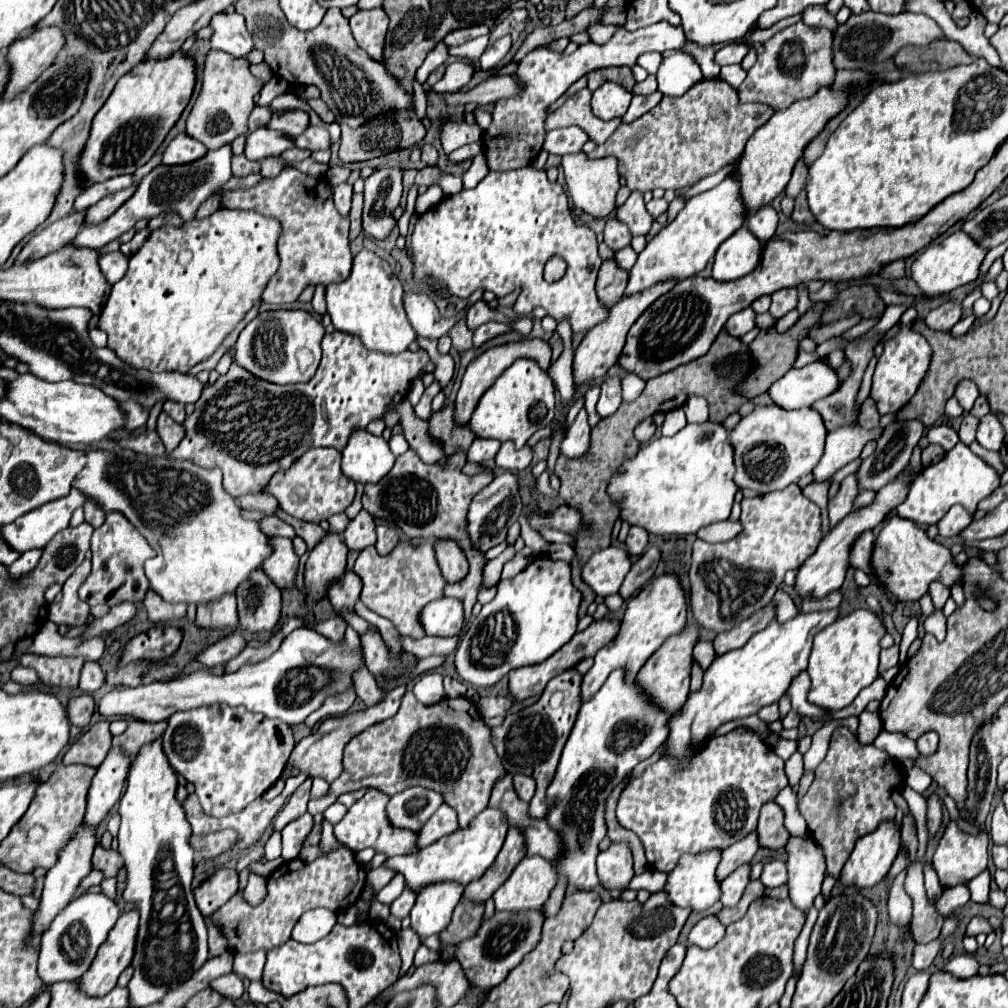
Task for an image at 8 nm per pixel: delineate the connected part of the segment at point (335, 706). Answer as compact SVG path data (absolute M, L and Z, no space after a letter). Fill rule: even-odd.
M352 689L352 691L346 691L344 695L336 695L336 697L332 697L332 699L328 699L328 703L324 703L324 707L320 707L318 711L314 711L314 713L304 721L304 725L314 727L314 725L316 725L320 719L324 719L324 717L344 715L344 713L352 707L354 699L356 699L356 691L354 691L354 689Z

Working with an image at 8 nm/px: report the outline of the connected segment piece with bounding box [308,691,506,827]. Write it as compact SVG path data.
M406 691L402 697L400 709L394 717L380 721L376 725L370 725L362 733L354 735L348 745L344 747L344 771L336 783L330 785L330 791L322 799L312 799L308 803L308 811L312 815L322 813L330 803L336 801L340 793L346 791L356 791L356 789L368 789L376 787L388 795L394 795L398 791L404 791L412 785L422 785L434 791L440 791L444 795L444 801L458 811L458 821L460 827L468 827L468 823L486 809L486 803L490 799L492 787L500 777L506 775L506 769L502 767L502 761L498 759L498 753L492 743L492 729L484 723L484 717L476 709L476 705L466 699L466 697L456 697L456 699L442 699L436 705L422 705L412 691Z

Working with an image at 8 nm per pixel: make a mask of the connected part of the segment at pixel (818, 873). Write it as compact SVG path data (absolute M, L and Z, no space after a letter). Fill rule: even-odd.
M792 837L786 845L788 859L788 887L790 901L802 913L808 913L814 905L814 899L820 895L822 879L826 873L824 853L820 845L808 837Z

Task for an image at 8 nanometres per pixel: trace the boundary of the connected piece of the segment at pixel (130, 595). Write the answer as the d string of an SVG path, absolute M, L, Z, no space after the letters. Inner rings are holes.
M112 511L106 515L106 521L92 535L90 549L92 549L92 571L88 579L84 581L84 585L80 587L80 597L86 603L90 605L108 603L112 607L120 601L144 599L148 591L148 579L144 575L144 561L156 553L152 551L148 541L144 541L138 535L136 527L132 527L132 523L120 511Z

